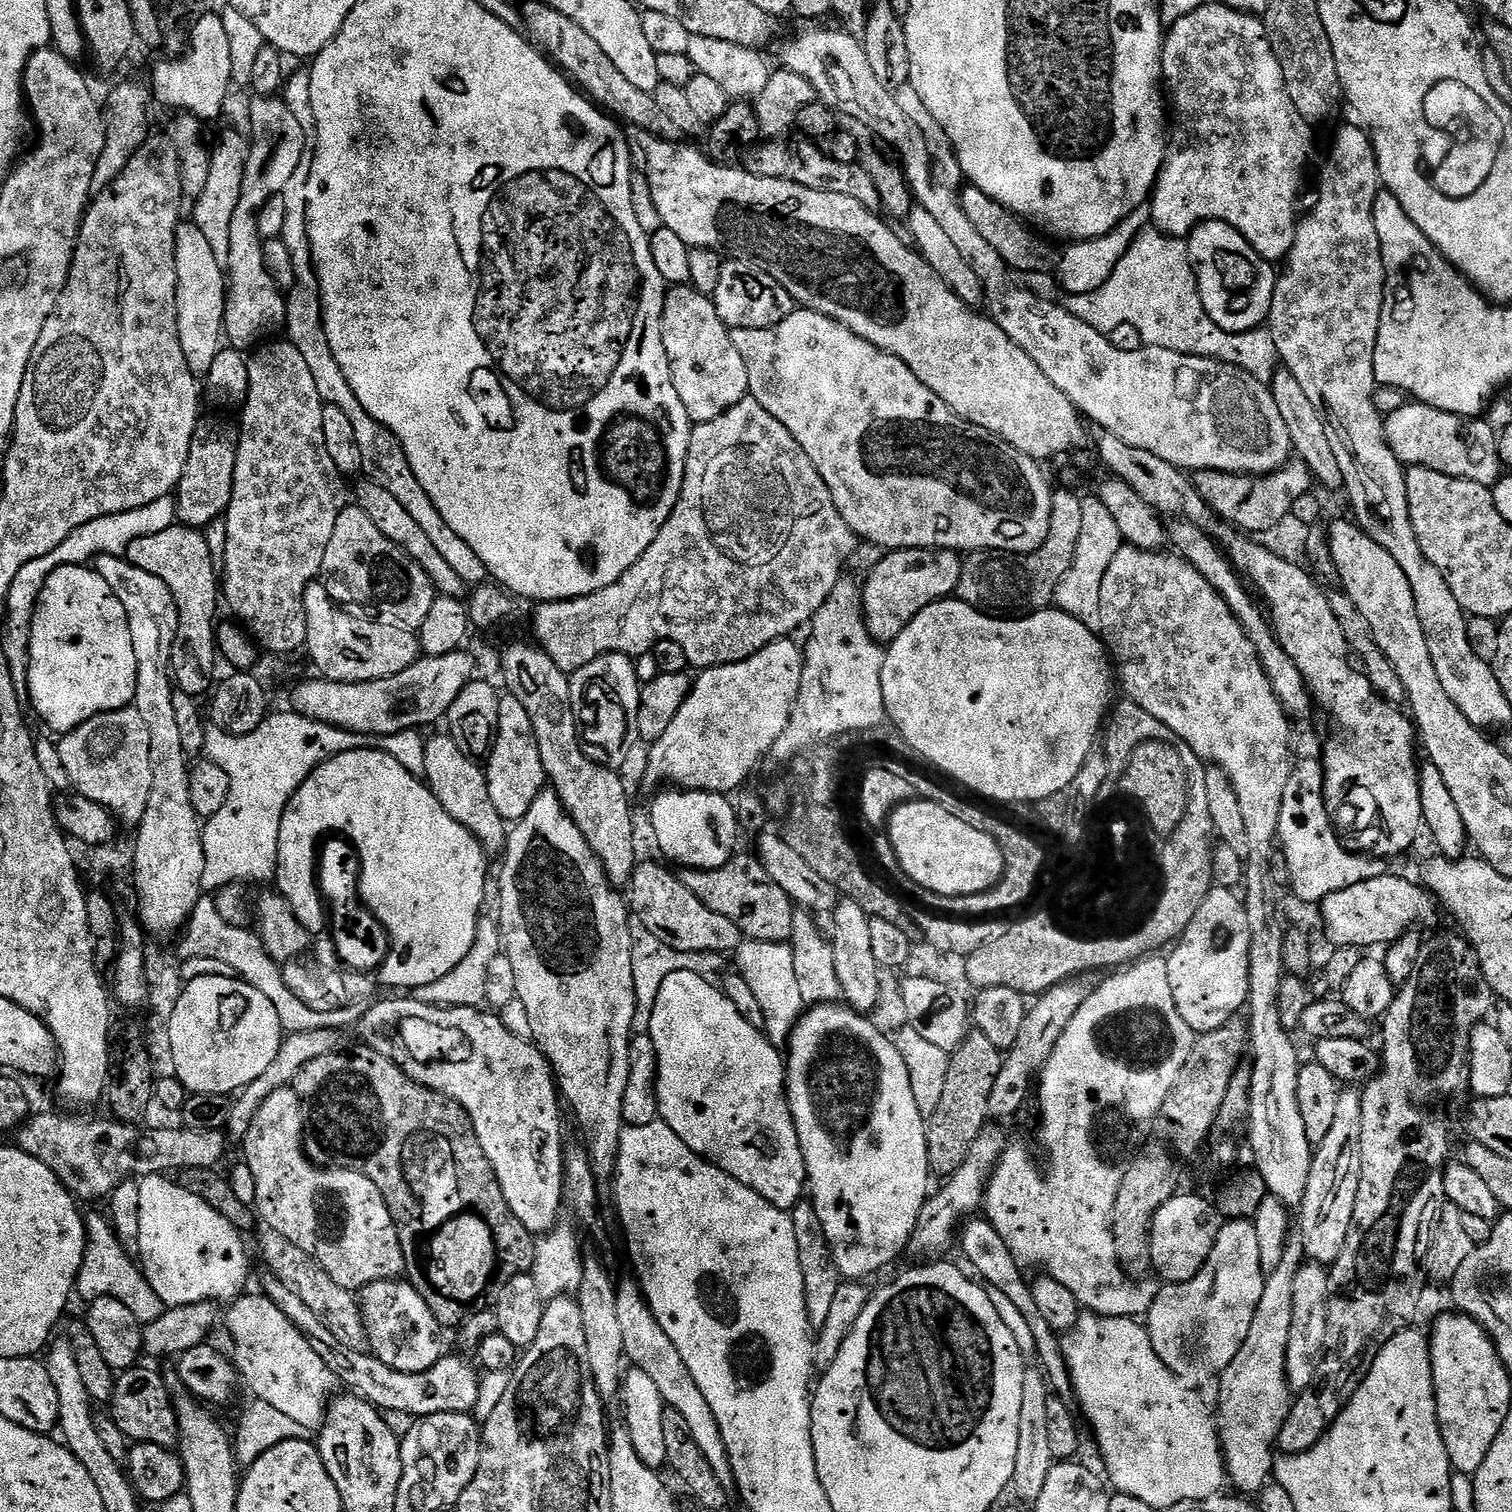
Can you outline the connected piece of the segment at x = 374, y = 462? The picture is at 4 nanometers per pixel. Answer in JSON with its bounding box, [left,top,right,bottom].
[280,71,490,586]

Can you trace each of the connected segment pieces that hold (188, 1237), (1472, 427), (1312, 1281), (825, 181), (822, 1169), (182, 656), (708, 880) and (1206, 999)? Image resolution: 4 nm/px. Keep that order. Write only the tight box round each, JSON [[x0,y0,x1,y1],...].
[[139,1175,248,1305],[1384,402,1502,486],[1286,1262,1328,1393],[742,138,881,210],[786,1003,930,1282],[126,526,222,698],[679,855,797,943],[1167,887,1252,1034]]

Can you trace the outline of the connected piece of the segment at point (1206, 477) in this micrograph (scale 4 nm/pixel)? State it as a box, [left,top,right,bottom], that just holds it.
[1194,458,1314,534]

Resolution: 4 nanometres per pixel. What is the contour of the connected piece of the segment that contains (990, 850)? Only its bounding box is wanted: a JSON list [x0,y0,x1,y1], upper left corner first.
[886,798,1006,896]

